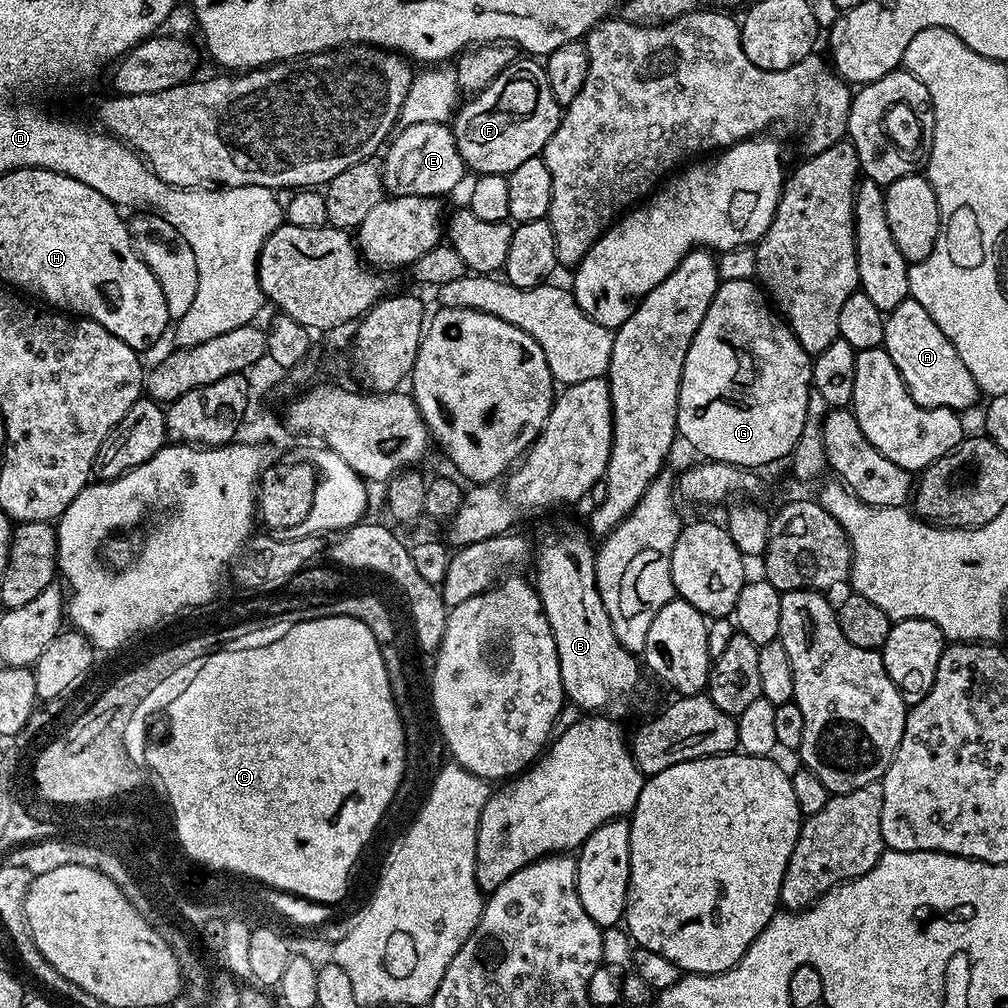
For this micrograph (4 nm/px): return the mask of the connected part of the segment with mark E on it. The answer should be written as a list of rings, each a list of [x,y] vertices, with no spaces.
[[[418,122],[417,125],[411,125],[408,128],[401,127],[391,137],[387,148],[383,153],[383,156],[385,156],[384,160],[382,159],[382,171],[384,173],[384,190],[388,196],[435,196],[444,198],[447,192],[454,191],[464,180],[466,165],[456,145],[452,129],[447,123]]]

